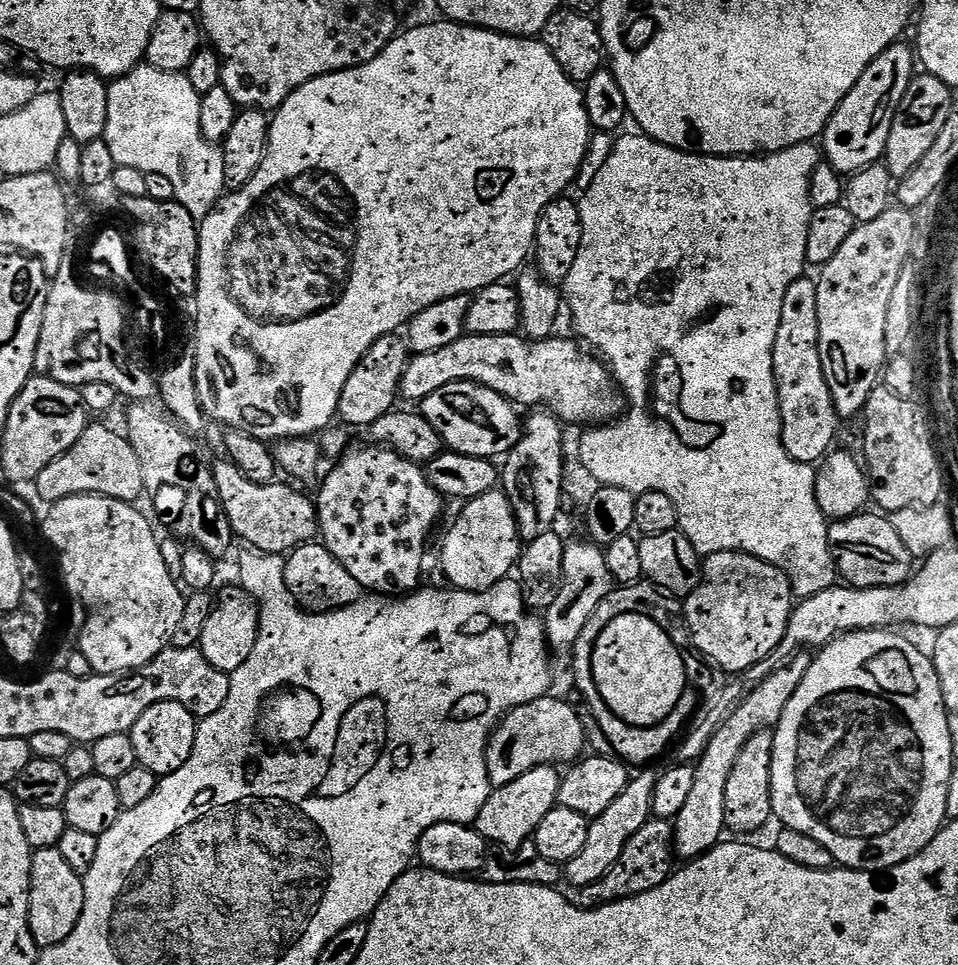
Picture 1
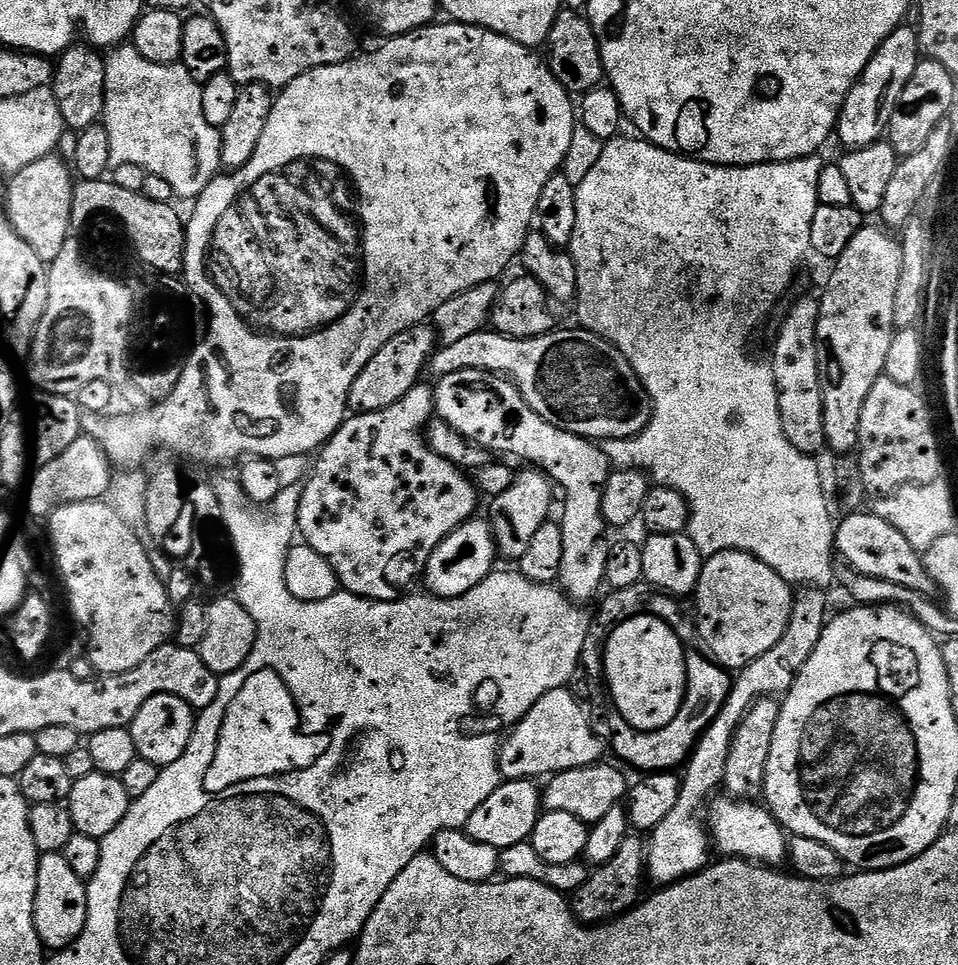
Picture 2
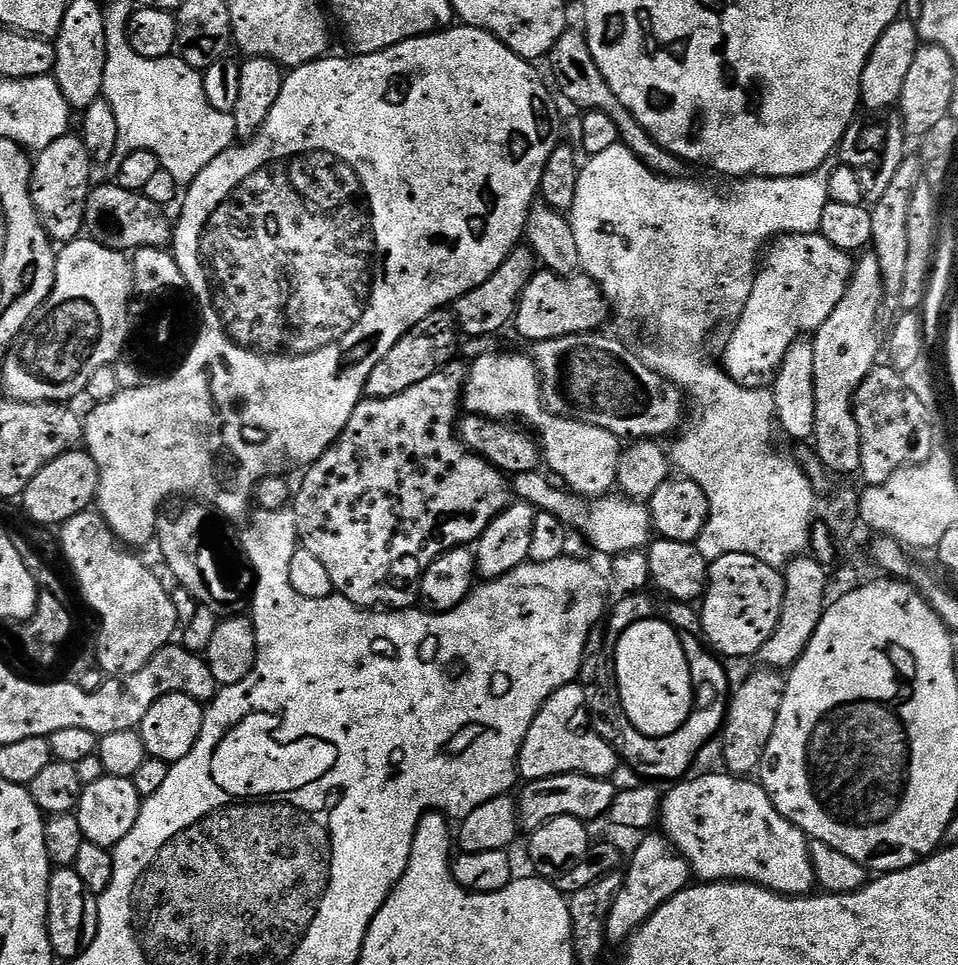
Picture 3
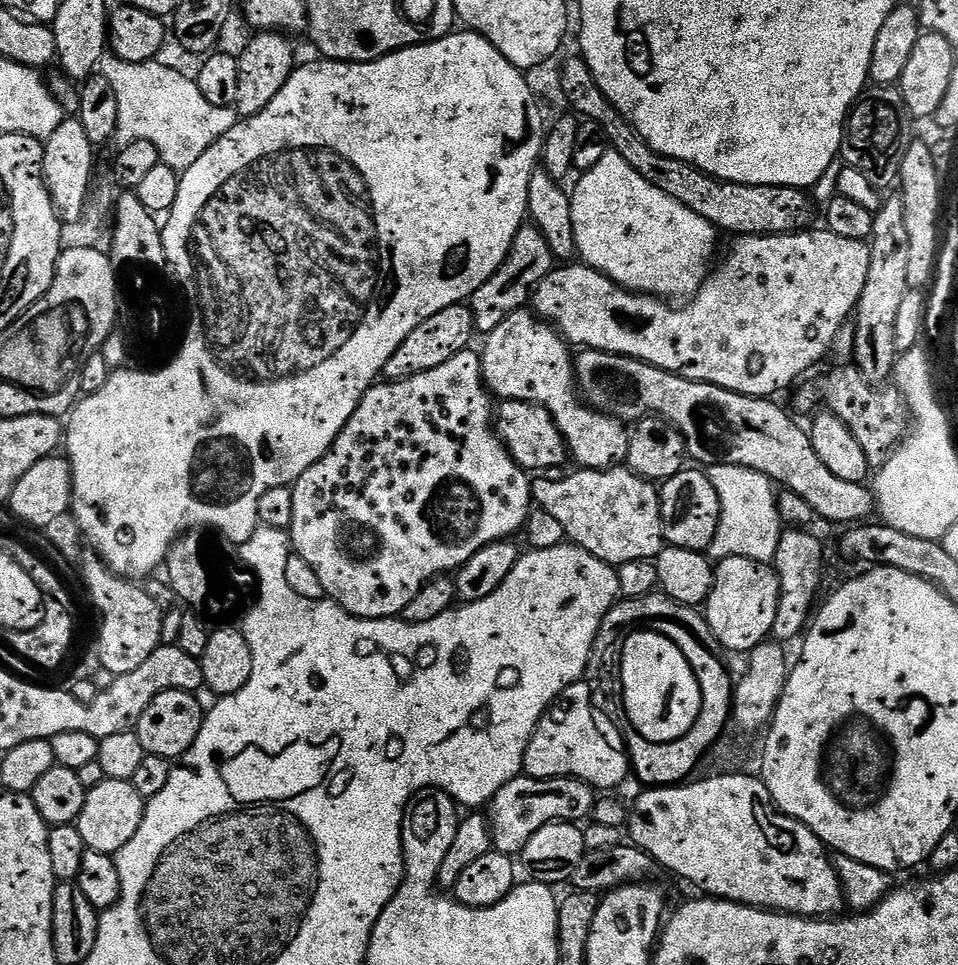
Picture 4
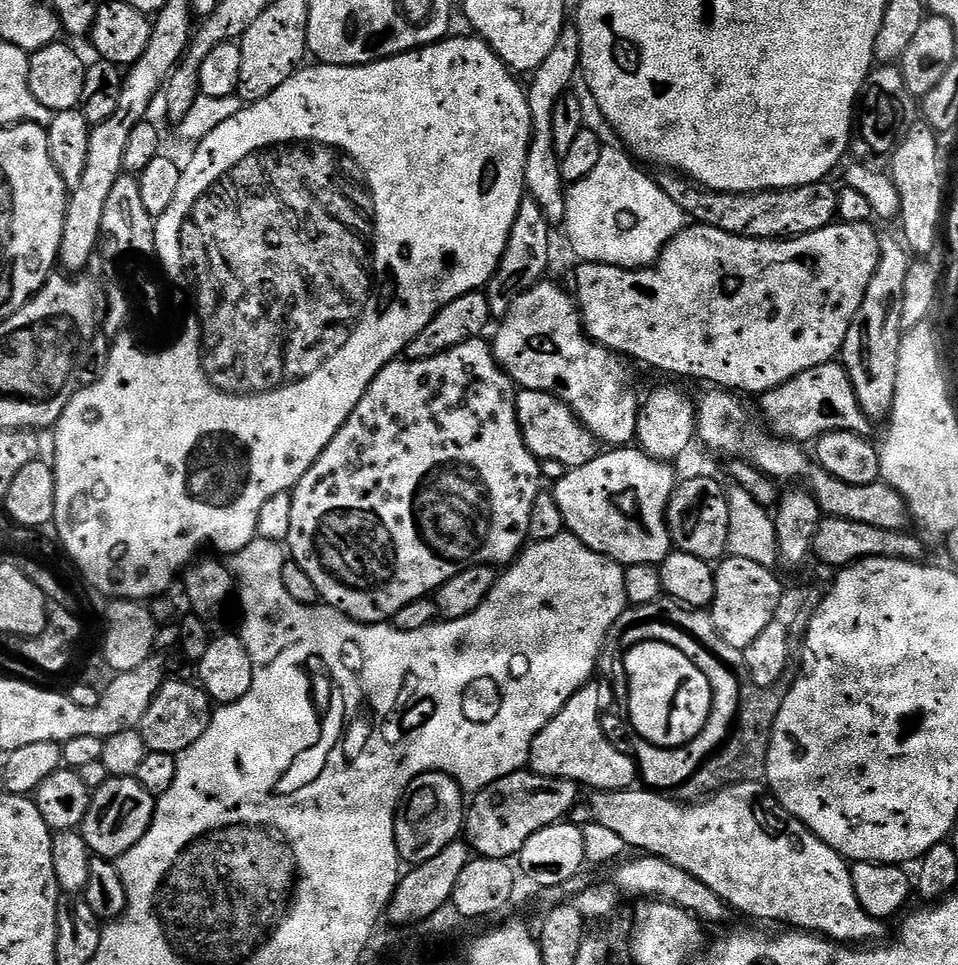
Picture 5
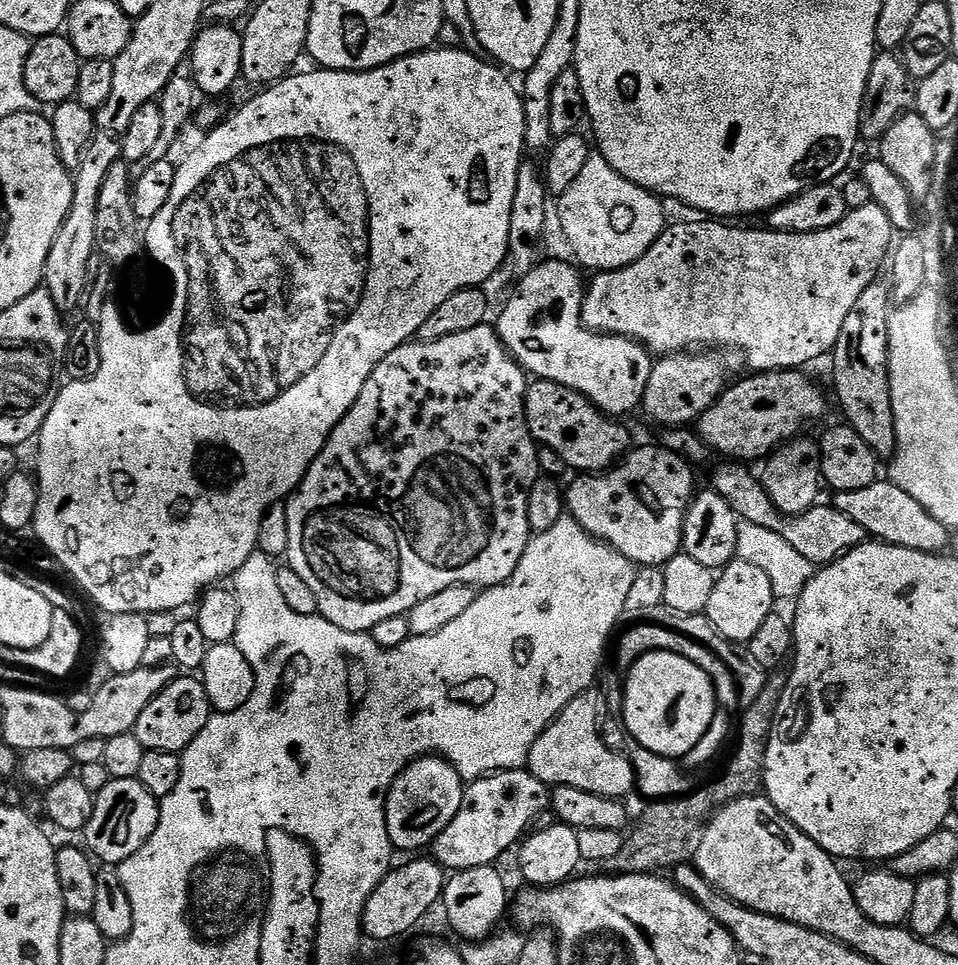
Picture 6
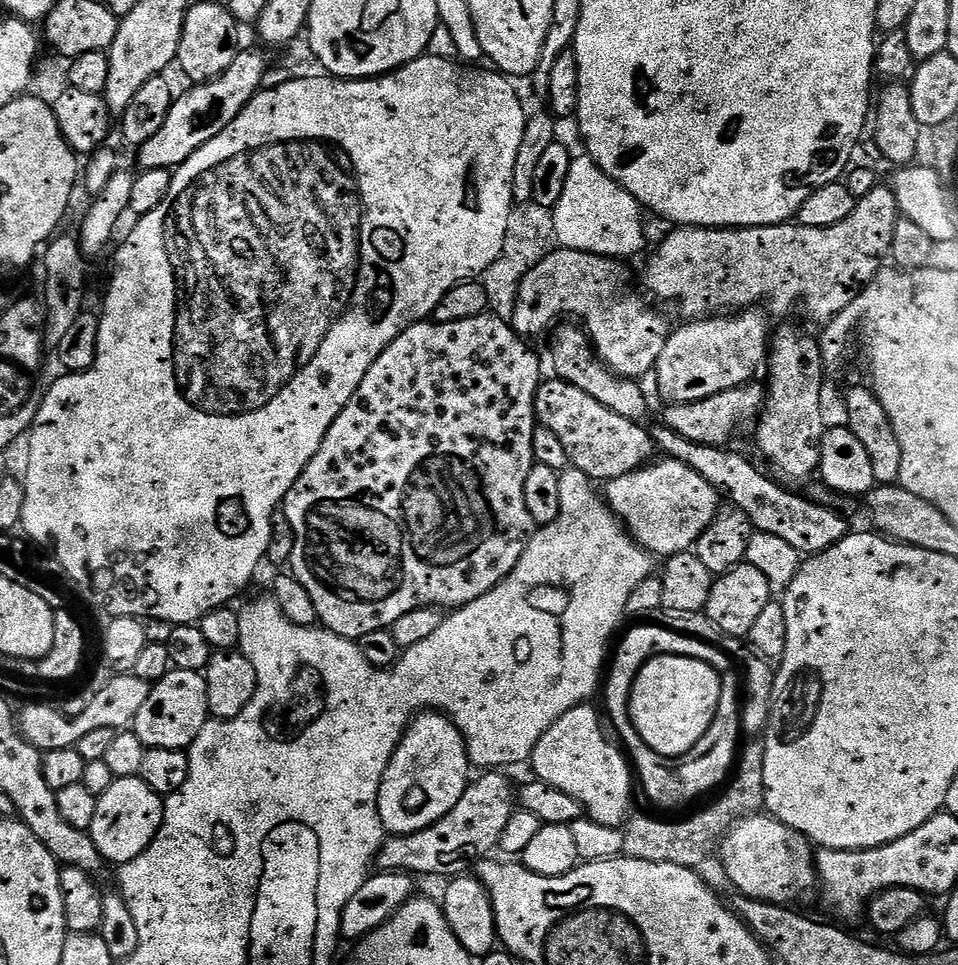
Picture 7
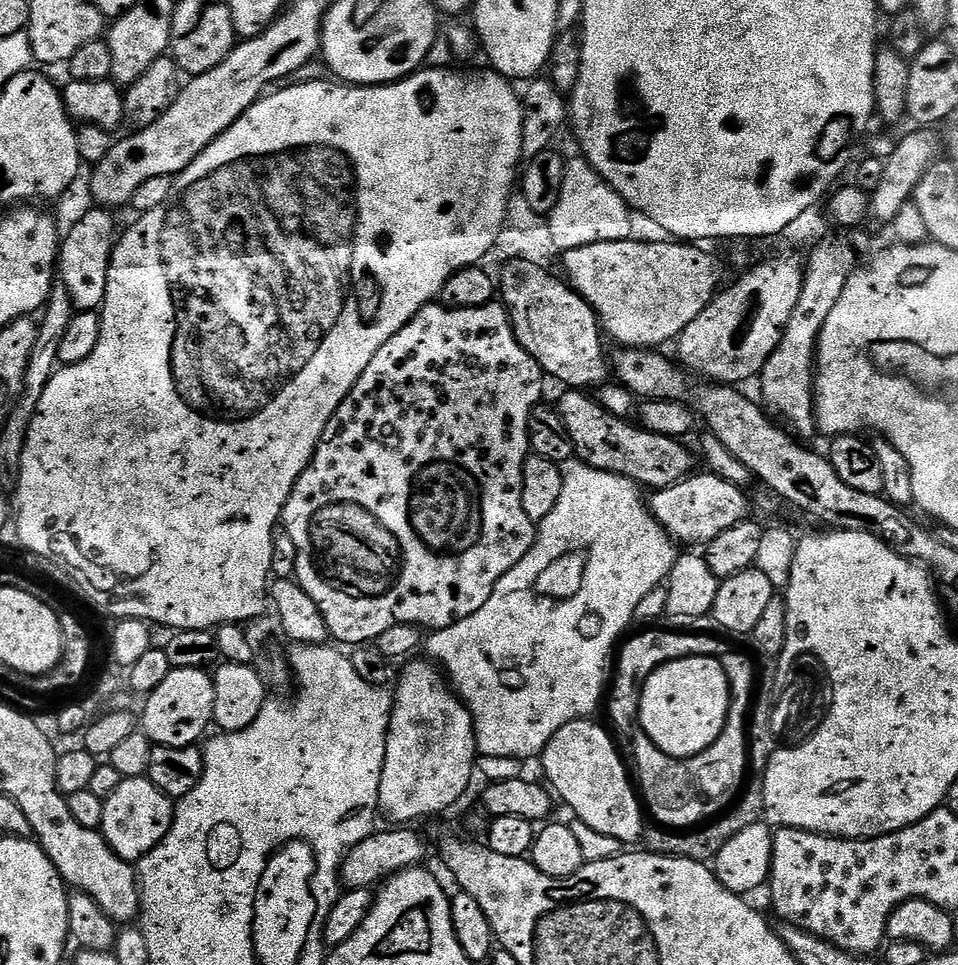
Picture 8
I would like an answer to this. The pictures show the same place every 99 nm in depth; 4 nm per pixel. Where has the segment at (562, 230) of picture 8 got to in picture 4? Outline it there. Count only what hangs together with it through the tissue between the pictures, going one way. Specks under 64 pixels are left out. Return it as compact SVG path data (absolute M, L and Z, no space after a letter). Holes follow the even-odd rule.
M610 150L602 154L600 161L579 179L570 188L574 238L579 259L629 292L657 298L695 296L708 279L710 269L717 259L718 229L706 222L702 214L694 214L694 210L682 206L682 202L670 198L670 194L662 194L658 186L646 182L646 178L642 178L642 174L638 174L638 170L634 170L634 166L630 166L630 162L626 162L626 158L617 152Z

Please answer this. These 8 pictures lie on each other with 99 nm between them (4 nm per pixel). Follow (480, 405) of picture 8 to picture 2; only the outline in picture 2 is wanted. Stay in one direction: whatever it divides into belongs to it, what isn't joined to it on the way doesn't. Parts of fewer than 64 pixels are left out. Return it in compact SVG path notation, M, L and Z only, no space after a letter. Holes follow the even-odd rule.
M424 382L417 384L410 390L410 394L406 394L406 398L402 398L386 410L349 415L332 439L324 445L319 453L321 456L316 464L316 473L313 474L312 481L308 485L303 485L300 493L300 509L296 515L296 523L303 543L313 548L318 554L322 554L326 562L330 562L336 577L340 579L343 591L353 592L355 596L364 596L367 600L403 600L409 594L415 593L416 583L419 580L421 583L422 577L427 573L428 563L434 550L438 550L441 542L450 534L454 534L454 530L458 530L477 515L478 489L470 479L469 473L459 468L457 464L451 464L449 460L439 456L426 439L426 429L434 419L434 392L431 387L428 389L426 384Z

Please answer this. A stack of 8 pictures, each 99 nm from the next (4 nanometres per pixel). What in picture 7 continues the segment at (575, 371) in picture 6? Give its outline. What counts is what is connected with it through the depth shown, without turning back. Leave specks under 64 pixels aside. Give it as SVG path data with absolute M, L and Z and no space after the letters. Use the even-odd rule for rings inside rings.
M557 247L555 252L546 254L526 278L522 278L520 292L516 295L516 309L511 318L511 325L519 336L531 338L540 336L560 315L581 316L583 327L595 345L596 355L619 377L641 378L655 369L658 354L666 346L670 325L664 316L659 316L652 308L644 305L643 295L635 296L628 289L628 272L619 259L611 256L599 256L589 252L579 252L573 248Z

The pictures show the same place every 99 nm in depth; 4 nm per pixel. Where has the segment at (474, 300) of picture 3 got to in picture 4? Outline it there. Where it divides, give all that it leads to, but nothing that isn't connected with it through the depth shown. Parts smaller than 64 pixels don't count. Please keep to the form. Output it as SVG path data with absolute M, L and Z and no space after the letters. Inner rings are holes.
M525 222L514 234L514 242L508 251L508 257L498 266L495 274L472 295L470 307L472 317L476 319L477 333L487 334L493 332L510 314L520 312L523 304L527 305L532 299L538 285L548 277L554 267L554 257L546 238L536 229L535 224Z

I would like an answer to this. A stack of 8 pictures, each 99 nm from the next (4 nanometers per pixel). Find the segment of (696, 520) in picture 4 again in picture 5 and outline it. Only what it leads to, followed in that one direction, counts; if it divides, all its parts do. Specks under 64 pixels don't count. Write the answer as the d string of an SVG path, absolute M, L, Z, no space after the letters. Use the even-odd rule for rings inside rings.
M692 476L689 480L681 479L668 503L668 533L675 551L694 554L694 558L702 558L709 562L719 561L728 552L730 538L730 506L725 485L720 485L712 476Z

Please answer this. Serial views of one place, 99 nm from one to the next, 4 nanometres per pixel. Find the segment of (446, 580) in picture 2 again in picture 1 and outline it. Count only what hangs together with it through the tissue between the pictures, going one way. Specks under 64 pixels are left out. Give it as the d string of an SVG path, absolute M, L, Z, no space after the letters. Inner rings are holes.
M493 490L463 505L460 517L452 524L440 552L440 568L453 589L461 592L485 592L513 575L522 551L516 511L507 492Z

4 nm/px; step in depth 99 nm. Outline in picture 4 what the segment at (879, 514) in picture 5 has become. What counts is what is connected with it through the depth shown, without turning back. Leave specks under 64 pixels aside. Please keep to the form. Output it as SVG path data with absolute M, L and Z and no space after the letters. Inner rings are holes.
M589 348L587 350L581 351L581 356L578 355L574 360L574 384L578 389L579 395L583 397L589 408L604 413L606 416L614 416L617 420L621 422L639 422L642 420L647 420L652 417L659 417L661 421L667 422L680 433L680 436L684 439L686 445L686 452L689 457L693 456L695 463L700 466L711 466L713 464L733 464L739 468L753 468L758 474L767 476L769 480L772 481L773 485L783 486L785 489L792 491L794 494L798 494L799 498L810 506L815 515L819 517L820 520L829 520L832 524L846 524L845 526L856 526L861 522L867 521L868 516L873 515L874 512L874 492L868 489L868 486L864 484L855 484L854 482L842 482L842 478L838 478L835 474L830 474L830 470L826 470L826 466L822 466L821 460L818 459L818 454L814 454L814 446L812 445L811 435L807 431L804 432L779 408L775 403L777 402L772 398L765 398L763 396L743 396L737 392L731 392L726 390L722 386L714 386L713 384L704 384L700 380L687 380L681 376L676 376L672 372L667 372L661 368L655 368L650 366L646 362L641 360L635 360L629 356L619 356L613 352L600 352L596 348Z

